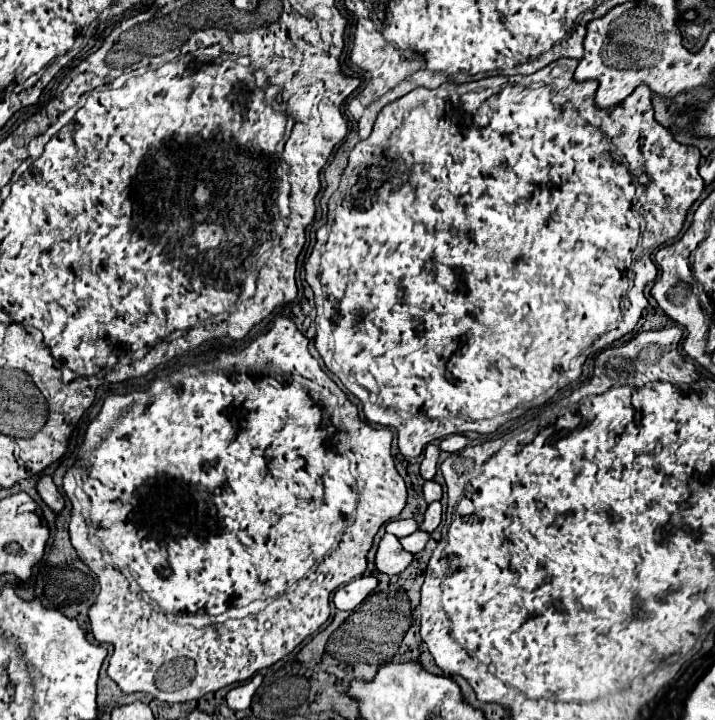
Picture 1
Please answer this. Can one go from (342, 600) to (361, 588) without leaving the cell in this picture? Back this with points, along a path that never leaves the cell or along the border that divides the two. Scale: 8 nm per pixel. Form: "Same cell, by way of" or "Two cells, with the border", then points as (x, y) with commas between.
Same cell, by way of (355, 594)

